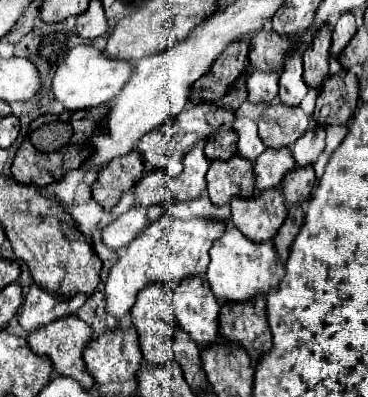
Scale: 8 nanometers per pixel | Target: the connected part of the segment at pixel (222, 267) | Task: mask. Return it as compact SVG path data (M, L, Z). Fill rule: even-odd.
M228 227L220 241L216 241L210 249L210 265L206 271L206 283L210 285L216 301L224 303L246 303L256 295L268 295L284 277L284 265L278 261L274 251L274 243L252 243L244 239L236 227Z

